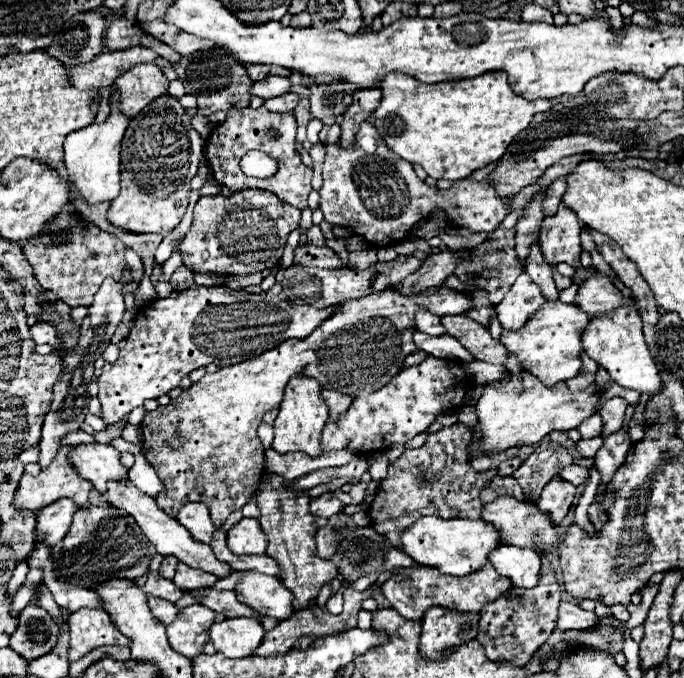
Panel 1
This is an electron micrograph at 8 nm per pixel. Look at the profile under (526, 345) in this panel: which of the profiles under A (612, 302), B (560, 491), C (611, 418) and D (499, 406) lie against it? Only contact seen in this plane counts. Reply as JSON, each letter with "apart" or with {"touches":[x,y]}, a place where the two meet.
{"A":{"touches":[582,309]},"B":"apart","C":"apart","D":{"touches":[540,381]}}

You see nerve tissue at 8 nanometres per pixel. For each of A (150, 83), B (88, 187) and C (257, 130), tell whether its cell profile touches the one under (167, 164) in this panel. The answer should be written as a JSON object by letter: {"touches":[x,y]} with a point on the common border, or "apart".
{"A":{"touches":[148,103]},"B":{"touches":[120,160]},"C":{"touches":[204,148]}}

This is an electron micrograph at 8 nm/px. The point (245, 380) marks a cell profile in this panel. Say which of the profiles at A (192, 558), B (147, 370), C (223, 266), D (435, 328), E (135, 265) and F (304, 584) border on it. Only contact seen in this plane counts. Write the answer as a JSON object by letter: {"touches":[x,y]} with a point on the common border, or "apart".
{"A":{"touches":[163,510]},"B":{"touches":[285,340]},"C":"apart","D":{"touches":[428,310]},"E":"apart","F":{"touches":[258,489]}}

